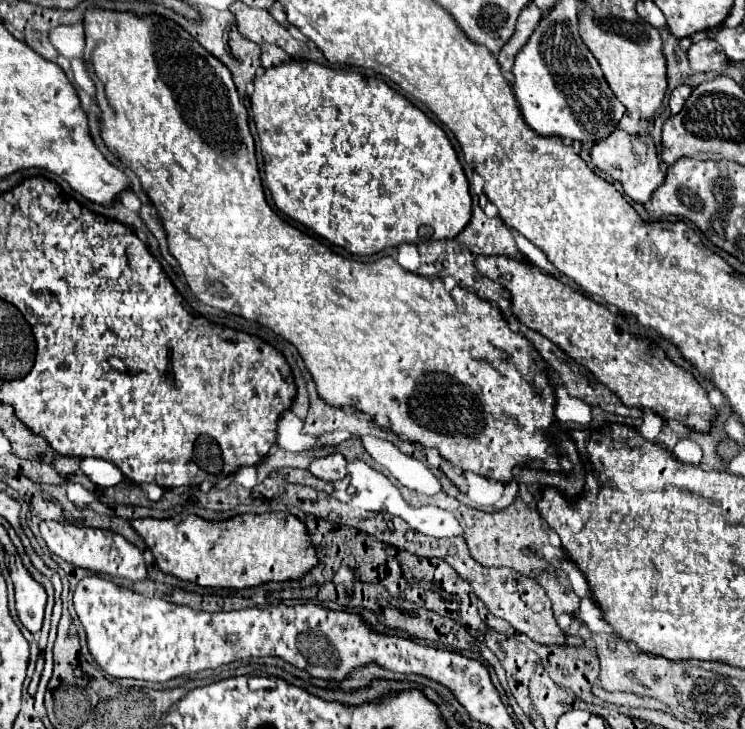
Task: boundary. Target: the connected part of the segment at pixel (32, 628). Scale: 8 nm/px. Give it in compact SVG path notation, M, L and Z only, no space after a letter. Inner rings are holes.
M32 579L32 583L14 583L16 589L16 611L18 619L30 633L38 633L42 627L46 591L44 587Z

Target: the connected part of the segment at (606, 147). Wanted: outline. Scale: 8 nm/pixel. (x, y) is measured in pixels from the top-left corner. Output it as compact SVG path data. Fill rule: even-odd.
M614 129L614 133L610 133L610 137L594 143L594 147L590 149L590 157L592 157L592 163L600 171L606 171L612 179L622 183L624 193L632 201L642 203L642 205L646 201L650 201L652 193L664 181L664 173L660 171L660 161L656 157L656 147L654 147L654 141L650 135L642 137L642 135L630 135L622 129Z

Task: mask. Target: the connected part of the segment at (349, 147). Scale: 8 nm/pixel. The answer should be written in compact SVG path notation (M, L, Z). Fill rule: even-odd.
M290 59L282 65L268 67L262 75L256 77L254 93L250 95L250 109L252 109L256 129L258 129L260 149L264 155L264 181L272 195L274 205L290 219L306 225L316 235L328 239L332 245L344 247L354 255L372 255L386 247L396 247L400 243L420 243L422 239L430 241L430 239L456 237L456 233L460 233L466 227L466 223L470 221L472 199L470 199L470 191L468 191L468 179L462 171L462 165L460 165L446 133L436 123L432 123L432 119L426 113L422 113L404 95L400 95L392 87L388 87L382 79L366 77L356 71L336 71L330 67L322 67L314 61L308 61L308 59ZM420 227L430 227L434 233L430 233L426 237L418 237Z

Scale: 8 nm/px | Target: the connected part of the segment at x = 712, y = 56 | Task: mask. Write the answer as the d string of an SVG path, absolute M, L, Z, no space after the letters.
M704 39L700 43L694 43L688 49L688 61L692 71L700 71L700 73L722 73L728 67L728 59L722 51L722 47L712 41L712 39Z

